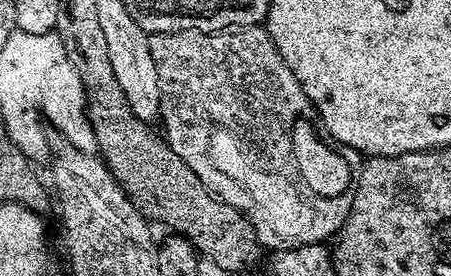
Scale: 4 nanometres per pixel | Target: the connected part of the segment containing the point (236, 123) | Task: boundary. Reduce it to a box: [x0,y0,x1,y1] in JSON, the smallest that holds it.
[149,25,354,251]

